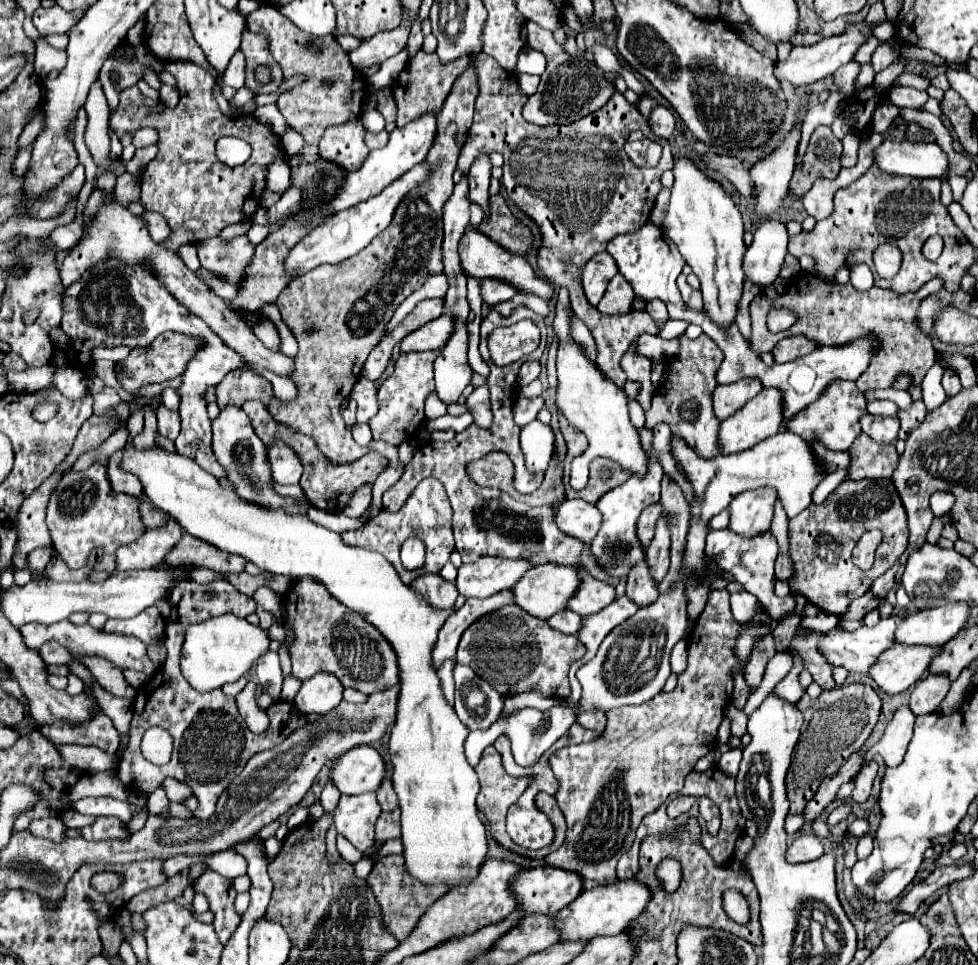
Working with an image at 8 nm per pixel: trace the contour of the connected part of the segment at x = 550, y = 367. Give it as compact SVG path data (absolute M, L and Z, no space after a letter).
M554 335L552 337L552 343L550 343L549 350L548 350L548 359L546 365L546 372L547 372L547 380L552 388L557 388L558 379L556 379L556 351L558 351L558 337Z

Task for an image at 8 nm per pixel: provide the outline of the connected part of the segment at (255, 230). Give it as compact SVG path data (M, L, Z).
M252 225L248 231L248 239L254 243L254 245L258 245L268 237L268 233L270 233L272 229L270 227L266 227L266 225Z

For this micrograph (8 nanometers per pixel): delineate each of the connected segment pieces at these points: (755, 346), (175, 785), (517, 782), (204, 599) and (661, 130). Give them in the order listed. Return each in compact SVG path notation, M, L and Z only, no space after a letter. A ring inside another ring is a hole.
M802 273L802 275L796 275L794 279L796 281L792 281L780 297L770 299L770 297L764 297L764 293L760 293L750 303L752 335L750 335L748 343L754 353L762 355L766 351L772 351L774 345L782 337L804 335L806 339L810 339L818 345L846 345L854 339L874 335L880 339L880 347L874 353L868 369L862 373L862 379L856 379L856 385L860 391L888 389L888 387L892 387L894 379L900 373L914 377L912 385L920 385L924 379L924 373L936 363L936 351L932 347L932 339L918 327L916 311L918 311L918 305L922 299L926 299L942 289L940 279L932 279L918 293L908 293L904 297L900 297L892 291L880 289L880 287L872 287L868 291L858 291L852 287L852 283L840 285L836 281L820 279L812 273ZM778 305L796 309L798 321L788 331L770 333L766 327L766 315L768 315L770 307L778 307Z
M166 777L164 781L162 781L162 787L164 787L164 791L166 791L166 797L170 799L170 801L184 801L184 799L188 799L190 795L192 795L192 789L186 785L186 783L182 783L182 781L178 781L178 779L174 779L174 777Z
M486 747L486 749L484 749L484 753L482 753L482 757L480 757L480 763L476 765L476 773L478 773L478 777L480 777L480 793L478 793L476 805L478 805L478 811L482 811L482 813L486 815L486 819L488 819L488 823L490 823L492 839L494 839L498 845L502 845L504 849L514 851L514 853L518 853L518 855L522 855L522 857L530 857L530 859L542 859L542 857L546 857L546 855L548 855L546 847L544 847L544 849L538 849L538 851L530 851L530 849L520 849L520 847L512 845L510 839L508 839L508 833L506 833L506 825L504 825L506 809L524 793L524 789L528 787L530 779L514 779L514 777L508 777L506 771L504 771L504 767L502 767L502 759L500 759L500 755L496 753L494 747Z
M212 581L210 585L200 585L186 593L190 593L190 601L184 603L184 609L172 609L176 623L184 627L224 613L248 617L256 609L256 603L228 581Z
M658 105L656 109L652 109L650 115L648 115L648 125L650 125L652 133L656 137L662 137L662 139L668 139L672 135L674 123L676 121L674 121L672 111L666 109L666 107L662 107L662 105Z

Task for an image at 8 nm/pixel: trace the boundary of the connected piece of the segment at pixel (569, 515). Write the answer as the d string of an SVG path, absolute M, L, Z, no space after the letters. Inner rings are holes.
M566 499L556 509L556 525L562 533L590 543L600 529L600 513L592 503L580 499Z

